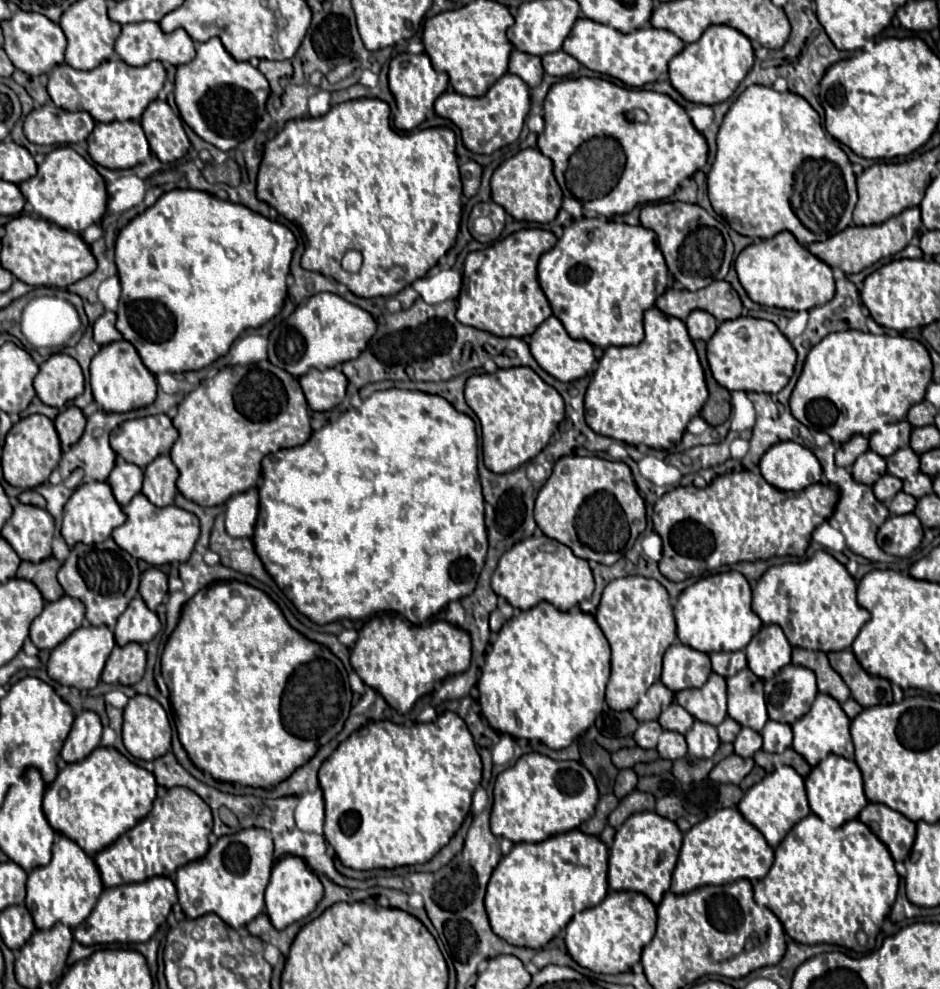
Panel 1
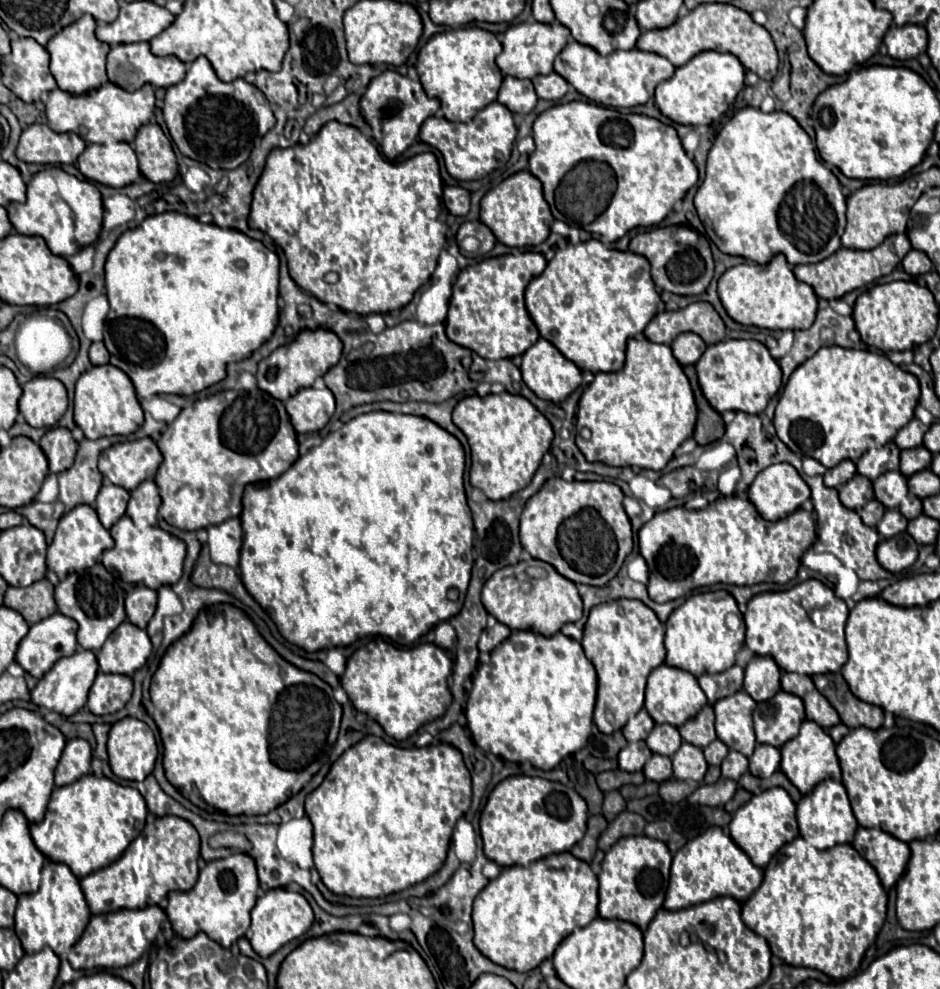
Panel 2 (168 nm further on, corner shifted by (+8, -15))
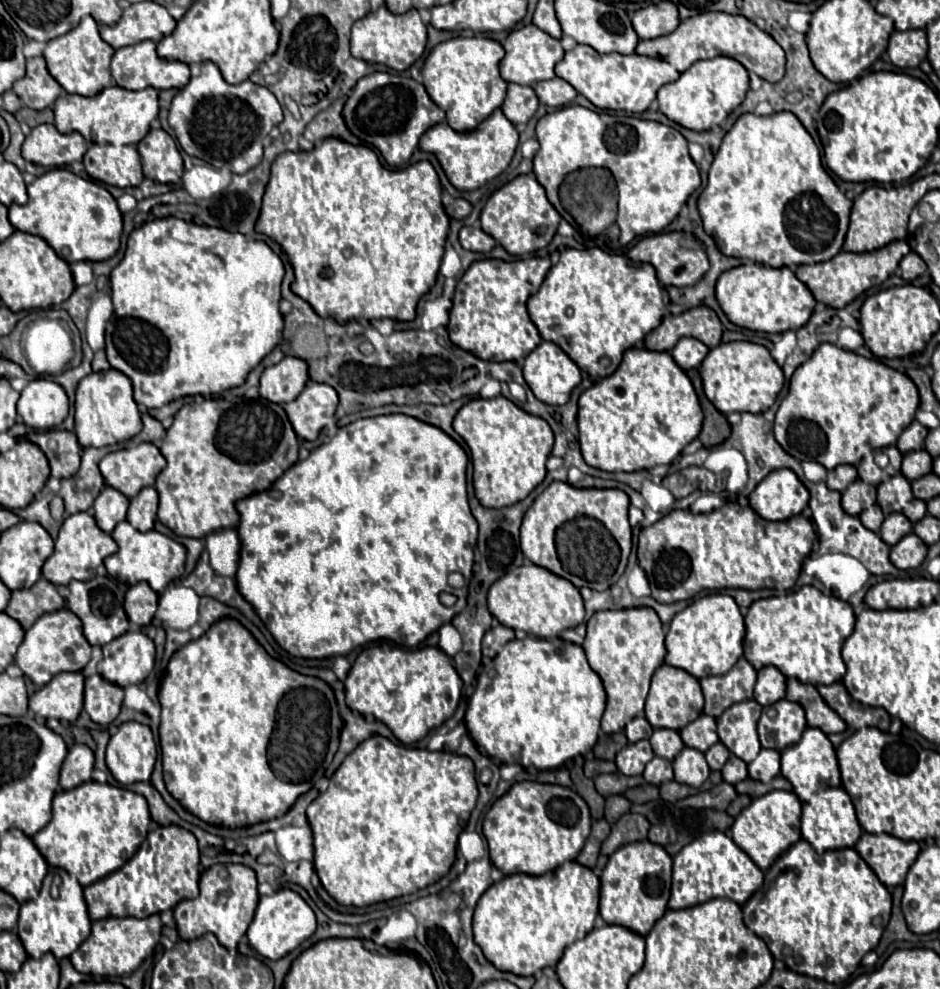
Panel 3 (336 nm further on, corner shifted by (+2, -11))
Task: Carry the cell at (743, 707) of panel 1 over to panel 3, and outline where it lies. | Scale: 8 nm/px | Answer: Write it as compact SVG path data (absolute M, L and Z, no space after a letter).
M744 700L730 706L718 718L720 742L744 762L752 762L762 748L756 732L760 710L762 706L756 700Z

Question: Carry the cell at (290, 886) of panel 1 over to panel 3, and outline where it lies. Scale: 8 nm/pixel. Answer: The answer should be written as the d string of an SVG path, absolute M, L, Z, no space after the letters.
M278 890L272 896L262 896L256 908L256 916L248 928L248 940L252 948L268 960L278 960L290 950L300 946L316 930L316 916L304 898L294 890Z

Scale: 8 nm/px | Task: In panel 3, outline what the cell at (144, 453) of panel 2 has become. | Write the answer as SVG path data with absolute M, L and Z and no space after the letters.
M142 442L126 450L110 452L100 462L100 472L112 488L128 498L136 496L144 486L152 486L166 466L166 458L152 442Z

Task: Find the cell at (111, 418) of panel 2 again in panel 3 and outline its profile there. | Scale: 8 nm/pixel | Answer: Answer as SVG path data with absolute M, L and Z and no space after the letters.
M104 370L92 372L78 382L76 402L74 402L74 418L76 418L76 436L80 446L108 446L116 442L126 442L134 438L142 430L142 418L138 404L132 396L132 382L120 370Z

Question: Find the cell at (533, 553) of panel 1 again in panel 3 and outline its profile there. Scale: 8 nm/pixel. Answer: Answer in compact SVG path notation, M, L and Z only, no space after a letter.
M524 564L498 578L488 590L488 608L500 624L538 638L556 638L562 630L584 622L584 602L578 588L536 564Z

